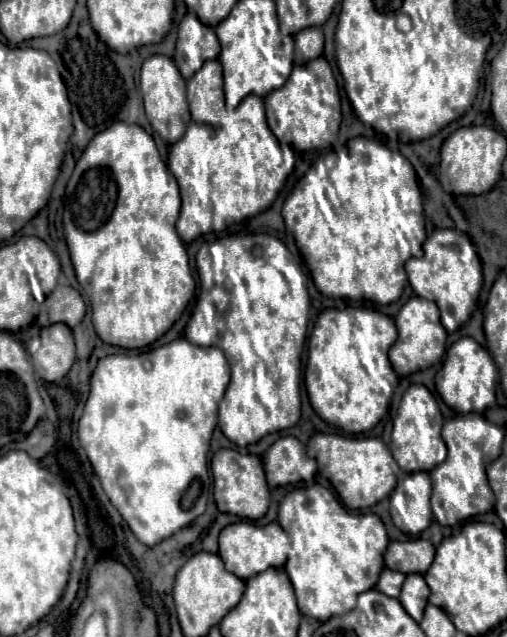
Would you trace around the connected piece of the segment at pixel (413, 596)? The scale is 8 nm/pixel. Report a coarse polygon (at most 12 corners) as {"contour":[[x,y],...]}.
{"contour":[[407,575],[399,601],[415,621],[423,619],[429,589],[423,575]]}

